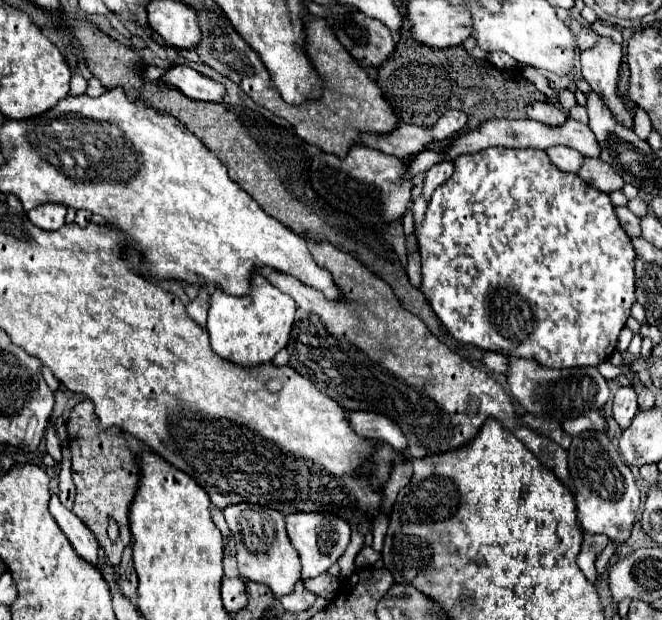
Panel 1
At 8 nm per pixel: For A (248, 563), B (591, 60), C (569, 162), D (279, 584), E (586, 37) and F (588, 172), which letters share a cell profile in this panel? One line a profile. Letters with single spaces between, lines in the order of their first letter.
A D
B
C
E
F

